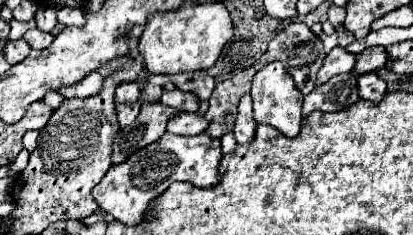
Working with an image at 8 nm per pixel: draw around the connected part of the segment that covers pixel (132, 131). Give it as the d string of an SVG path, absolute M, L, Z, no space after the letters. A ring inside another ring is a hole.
M161 102L141 104L137 122L133 126L121 128L117 134L117 140L113 144L113 164L121 164L125 158L129 158L129 154L159 140L173 114L177 114L177 110Z

